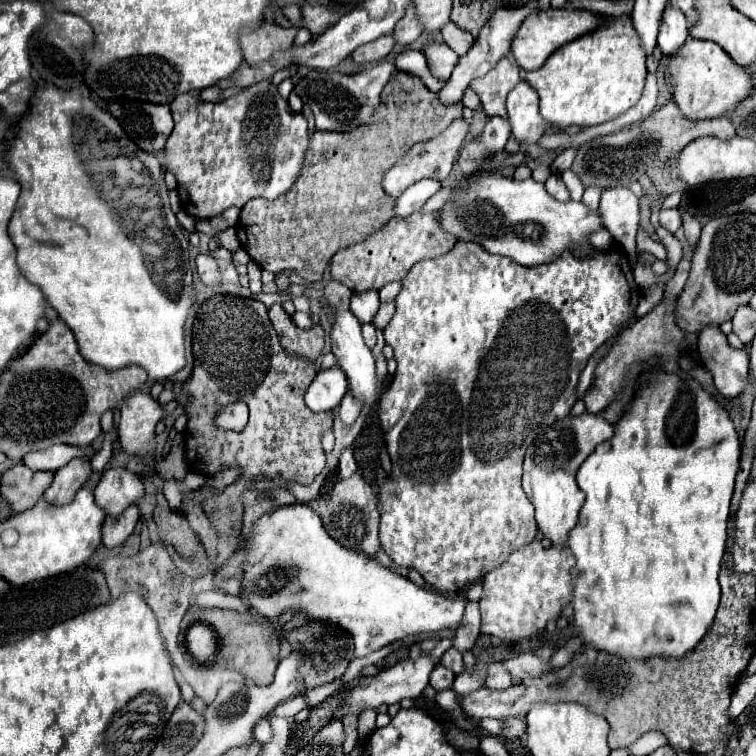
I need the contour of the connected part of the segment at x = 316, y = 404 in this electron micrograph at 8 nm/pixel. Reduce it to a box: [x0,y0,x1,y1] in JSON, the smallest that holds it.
[305,366,349,412]

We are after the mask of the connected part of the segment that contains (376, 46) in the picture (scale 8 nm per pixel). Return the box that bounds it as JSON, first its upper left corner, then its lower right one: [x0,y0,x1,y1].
[351,36,393,66]

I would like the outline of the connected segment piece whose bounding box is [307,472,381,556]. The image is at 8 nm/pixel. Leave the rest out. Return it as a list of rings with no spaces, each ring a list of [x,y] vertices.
[[[355,472],[349,478],[339,480],[333,490],[325,496],[319,496],[315,502],[307,502],[307,506],[313,506],[313,510],[319,514],[321,522],[325,524],[325,530],[333,540],[337,540],[343,548],[363,552],[367,556],[373,556],[381,544],[379,544],[379,500],[377,494],[371,490],[371,486],[363,480],[359,472]]]

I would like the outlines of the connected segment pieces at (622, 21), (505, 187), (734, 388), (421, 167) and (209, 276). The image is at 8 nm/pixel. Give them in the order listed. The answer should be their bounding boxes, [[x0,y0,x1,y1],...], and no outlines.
[[525,16,647,130],[439,172,603,266],[699,328,751,398],[383,118,469,198],[197,254,221,286]]

